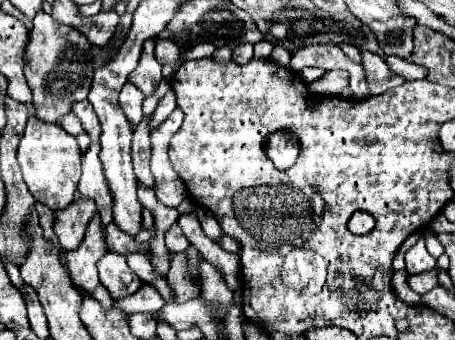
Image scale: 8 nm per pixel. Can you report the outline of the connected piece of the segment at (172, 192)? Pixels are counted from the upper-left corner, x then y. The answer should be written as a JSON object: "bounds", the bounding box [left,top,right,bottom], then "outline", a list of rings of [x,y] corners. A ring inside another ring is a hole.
{"bounds":[151,108,187,208],"outline":[[[175,108],[173,114],[157,130],[151,132],[151,172],[155,180],[155,193],[164,205],[173,208],[187,197],[185,184],[171,168],[167,156],[169,140],[179,130],[181,122],[183,122],[183,112]]]}

